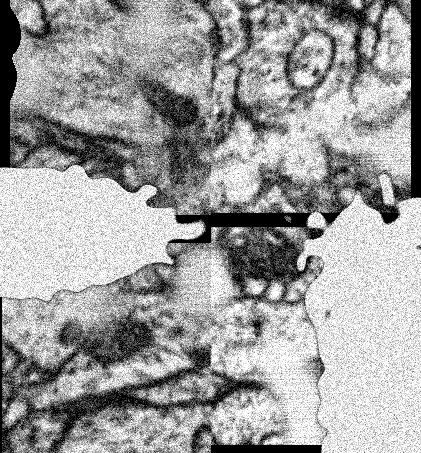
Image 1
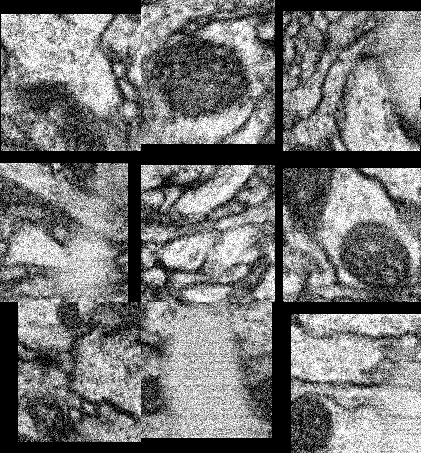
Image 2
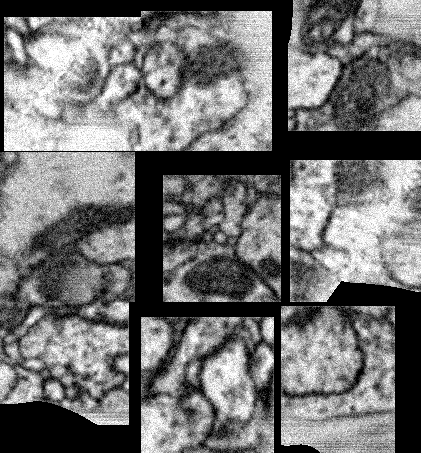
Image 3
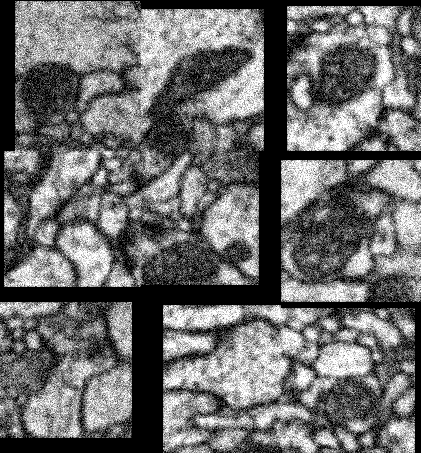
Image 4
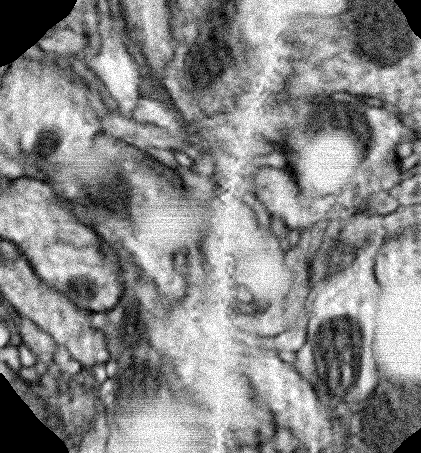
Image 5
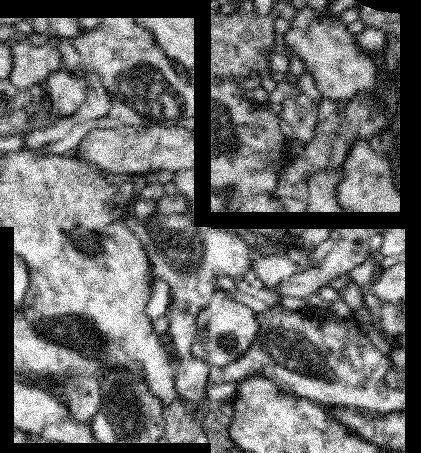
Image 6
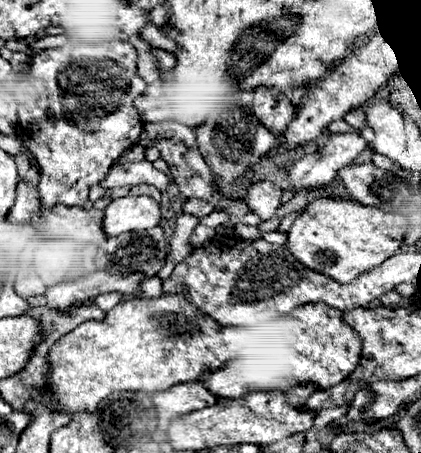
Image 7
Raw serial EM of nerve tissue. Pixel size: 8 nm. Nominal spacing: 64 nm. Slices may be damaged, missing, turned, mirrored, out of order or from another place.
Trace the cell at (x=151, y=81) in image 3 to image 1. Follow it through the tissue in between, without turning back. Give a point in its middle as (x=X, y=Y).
(x=310, y=55)

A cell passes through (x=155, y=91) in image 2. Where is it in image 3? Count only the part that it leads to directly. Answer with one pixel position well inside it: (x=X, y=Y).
(x=228, y=51)

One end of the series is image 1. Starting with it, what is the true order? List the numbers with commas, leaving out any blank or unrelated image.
1, 3, 4, 7, 6, 5, 2

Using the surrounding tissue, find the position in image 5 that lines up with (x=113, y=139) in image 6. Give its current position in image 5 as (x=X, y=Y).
(x=284, y=379)

